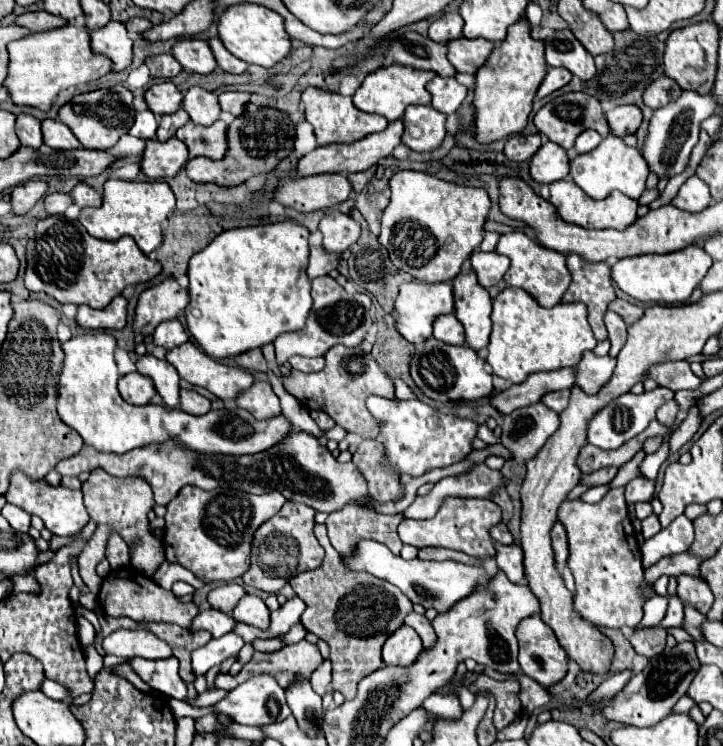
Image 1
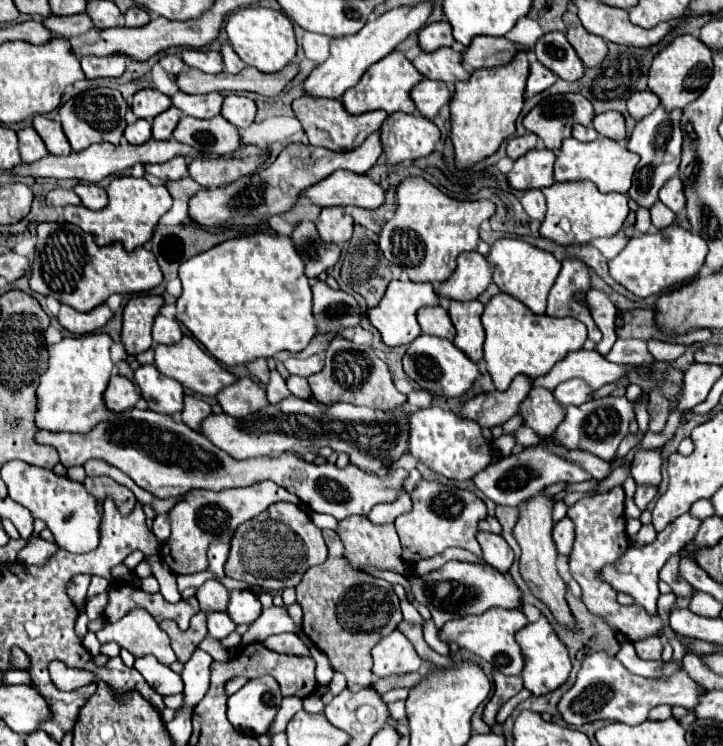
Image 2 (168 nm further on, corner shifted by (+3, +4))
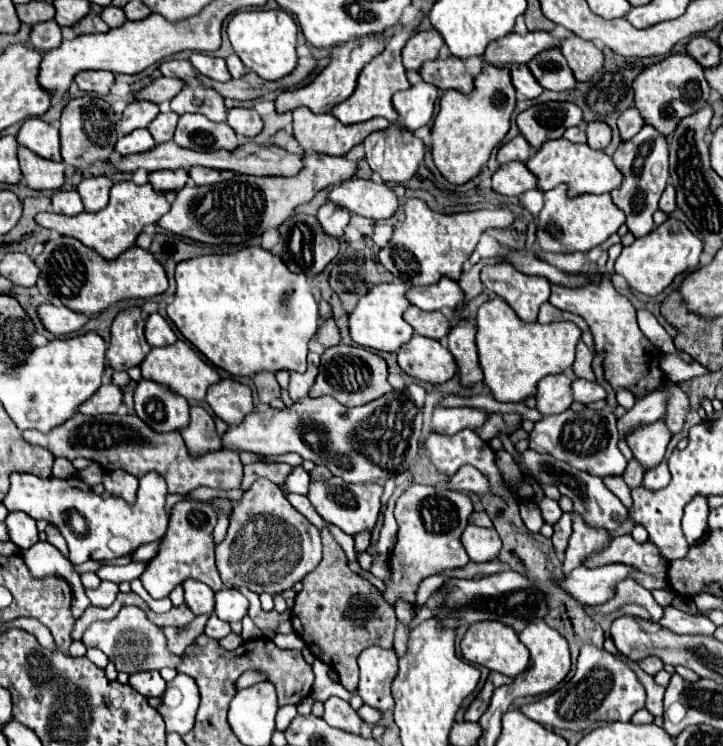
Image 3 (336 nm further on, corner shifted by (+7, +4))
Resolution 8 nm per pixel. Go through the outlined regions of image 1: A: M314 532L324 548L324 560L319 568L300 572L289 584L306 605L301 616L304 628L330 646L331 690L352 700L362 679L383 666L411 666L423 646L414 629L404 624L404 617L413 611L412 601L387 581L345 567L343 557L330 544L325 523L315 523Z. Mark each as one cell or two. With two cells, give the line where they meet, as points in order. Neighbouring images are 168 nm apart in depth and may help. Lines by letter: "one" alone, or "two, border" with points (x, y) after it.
A: two, border (404, 624), (400, 625), (383, 642), (380, 657), (384, 665)

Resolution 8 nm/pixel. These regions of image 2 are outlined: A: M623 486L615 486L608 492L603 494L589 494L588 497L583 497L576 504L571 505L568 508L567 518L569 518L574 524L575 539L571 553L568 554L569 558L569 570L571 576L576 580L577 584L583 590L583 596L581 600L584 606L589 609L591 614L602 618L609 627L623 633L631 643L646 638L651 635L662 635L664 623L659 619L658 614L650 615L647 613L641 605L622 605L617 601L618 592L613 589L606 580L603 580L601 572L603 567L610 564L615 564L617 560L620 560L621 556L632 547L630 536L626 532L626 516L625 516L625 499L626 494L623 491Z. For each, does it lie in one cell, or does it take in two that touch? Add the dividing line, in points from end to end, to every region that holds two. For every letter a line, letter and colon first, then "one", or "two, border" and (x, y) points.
A: one

